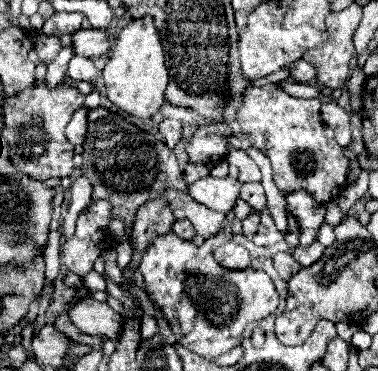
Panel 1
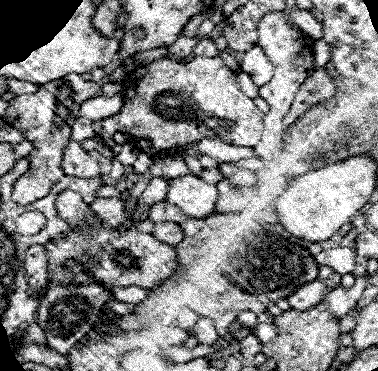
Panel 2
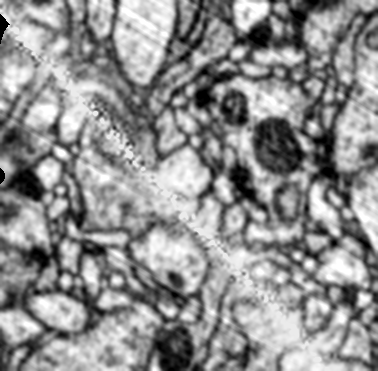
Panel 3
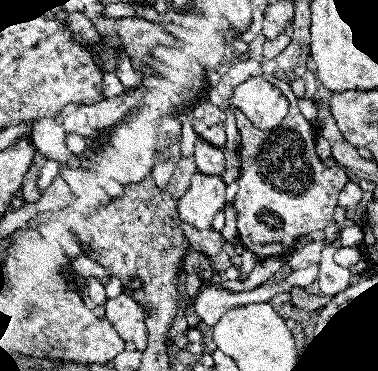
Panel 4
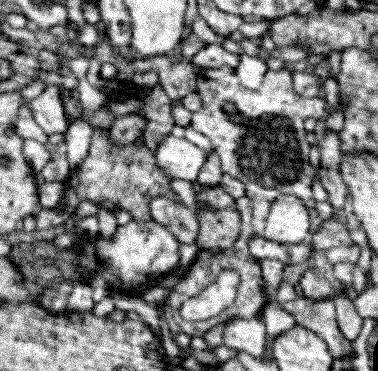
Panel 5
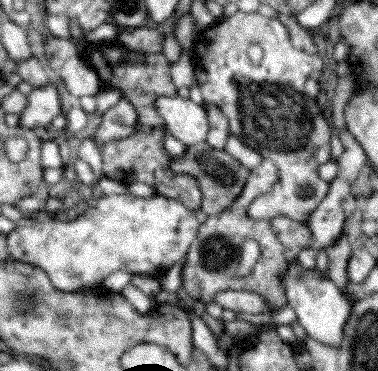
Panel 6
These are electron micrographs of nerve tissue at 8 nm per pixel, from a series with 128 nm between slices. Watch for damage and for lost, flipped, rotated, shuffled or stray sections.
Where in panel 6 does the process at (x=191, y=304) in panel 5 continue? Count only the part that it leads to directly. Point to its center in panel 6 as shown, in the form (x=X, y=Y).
(x=250, y=249)

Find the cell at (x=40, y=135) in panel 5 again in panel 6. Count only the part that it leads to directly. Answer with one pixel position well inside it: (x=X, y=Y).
(x=17, y=100)

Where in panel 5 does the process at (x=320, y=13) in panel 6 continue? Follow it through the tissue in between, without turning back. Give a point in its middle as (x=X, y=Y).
(x=288, y=55)

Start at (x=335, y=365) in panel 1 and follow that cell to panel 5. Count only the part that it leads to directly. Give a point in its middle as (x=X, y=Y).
(x=316, y=285)

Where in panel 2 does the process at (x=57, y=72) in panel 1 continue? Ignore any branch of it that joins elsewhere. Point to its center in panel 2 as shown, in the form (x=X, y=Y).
(x=339, y=301)

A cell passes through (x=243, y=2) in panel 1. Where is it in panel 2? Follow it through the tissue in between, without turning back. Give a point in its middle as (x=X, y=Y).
(x=319, y=86)

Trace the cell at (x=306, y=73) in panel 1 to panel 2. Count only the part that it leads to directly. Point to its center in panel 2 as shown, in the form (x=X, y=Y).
(x=254, y=61)

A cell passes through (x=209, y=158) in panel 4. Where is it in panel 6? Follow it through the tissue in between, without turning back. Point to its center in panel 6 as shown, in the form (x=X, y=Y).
(x=218, y=133)

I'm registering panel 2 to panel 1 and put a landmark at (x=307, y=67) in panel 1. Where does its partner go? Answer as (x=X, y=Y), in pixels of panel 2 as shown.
(x=247, y=48)

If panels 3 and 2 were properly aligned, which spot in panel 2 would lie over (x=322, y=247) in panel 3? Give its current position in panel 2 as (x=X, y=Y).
(x=72, y=120)

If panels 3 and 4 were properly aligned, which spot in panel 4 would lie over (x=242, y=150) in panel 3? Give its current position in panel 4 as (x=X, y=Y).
(x=257, y=170)

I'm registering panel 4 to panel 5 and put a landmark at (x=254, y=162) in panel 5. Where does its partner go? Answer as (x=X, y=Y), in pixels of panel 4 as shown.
(x=265, y=168)

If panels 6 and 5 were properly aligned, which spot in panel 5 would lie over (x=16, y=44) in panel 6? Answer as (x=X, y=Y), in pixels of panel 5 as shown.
(x=12, y=58)

